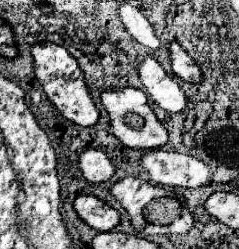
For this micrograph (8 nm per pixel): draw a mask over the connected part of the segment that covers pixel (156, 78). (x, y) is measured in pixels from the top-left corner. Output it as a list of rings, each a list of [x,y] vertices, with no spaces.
[[[147,56],[141,66],[139,66],[139,76],[141,82],[147,90],[147,94],[151,96],[151,100],[161,106],[167,112],[183,112],[189,106],[189,100],[185,96],[185,92],[181,90],[181,86],[177,84],[177,80],[167,74],[163,70],[163,66]]]

